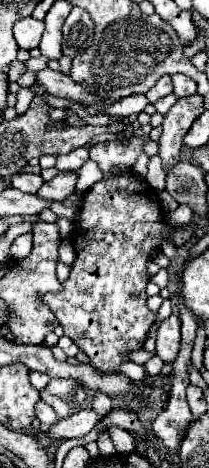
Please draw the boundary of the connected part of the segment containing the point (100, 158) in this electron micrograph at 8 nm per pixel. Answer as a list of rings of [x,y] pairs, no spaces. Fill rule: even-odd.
[[[134,136],[130,144],[120,142],[100,142],[90,148],[90,158],[104,170],[108,176],[100,182],[96,182],[82,200],[80,218],[76,220],[76,228],[72,230],[72,242],[76,250],[76,262],[72,266],[70,278],[62,284],[64,290],[58,294],[46,294],[50,308],[54,310],[60,326],[64,328],[66,336],[72,336],[74,344],[90,356],[90,364],[100,372],[120,372],[120,364],[128,360],[128,352],[138,350],[148,328],[156,320],[156,312],[146,308],[146,260],[152,258],[152,254],[162,246],[164,236],[168,234],[170,240],[176,246],[182,246],[186,240],[190,240],[192,230],[190,228],[172,228],[166,232],[166,220],[164,210],[158,202],[156,192],[148,186],[148,182],[138,180],[128,168],[134,166],[136,158],[142,154],[144,140]],[[114,168],[118,168],[118,174],[110,174]]]

